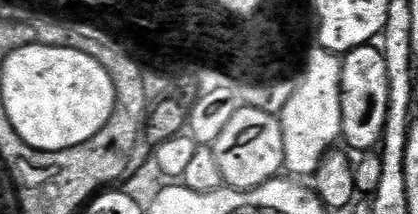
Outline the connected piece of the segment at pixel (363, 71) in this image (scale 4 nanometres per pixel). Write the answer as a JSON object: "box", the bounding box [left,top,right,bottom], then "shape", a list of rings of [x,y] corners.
{"box":[340,45,390,153],"shape":[[[369,45],[347,52],[340,68],[340,100],[342,101],[343,142],[353,152],[372,153],[381,146],[386,125],[386,109],[390,101],[390,77],[386,77],[386,57],[379,46]]]}

